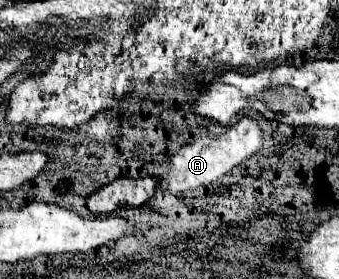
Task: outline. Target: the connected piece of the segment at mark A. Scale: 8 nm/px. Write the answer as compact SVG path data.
M243 116L225 134L219 134L215 138L199 138L195 142L183 146L169 160L169 184L167 184L167 190L173 192L173 194L179 194L179 192L185 192L185 190L195 190L199 186L213 184L217 178L221 178L223 174L231 172L235 166L243 164L253 154L257 154L259 148L263 146L263 140L265 140L265 136L263 136L263 130L259 128L259 124L253 118Z

